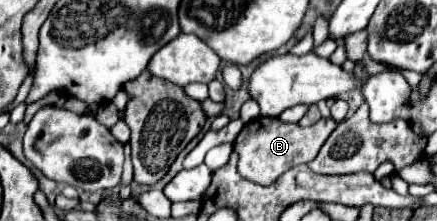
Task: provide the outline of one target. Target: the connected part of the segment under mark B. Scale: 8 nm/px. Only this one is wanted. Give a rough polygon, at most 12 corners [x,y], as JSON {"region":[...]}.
{"region":[[272,117],[246,123],[234,141],[238,171],[272,185],[310,163],[334,129]]}

